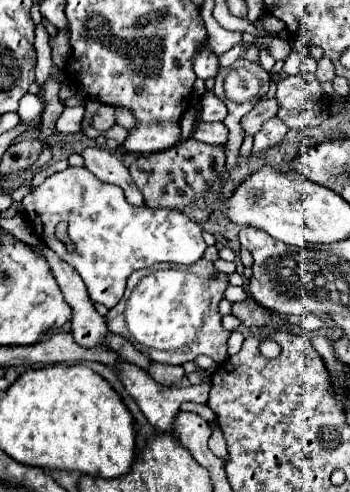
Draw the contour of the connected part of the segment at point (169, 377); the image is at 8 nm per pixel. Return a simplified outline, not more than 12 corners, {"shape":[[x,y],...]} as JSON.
{"shape":[[150,362],[146,372],[156,382],[178,386],[182,366]]}

